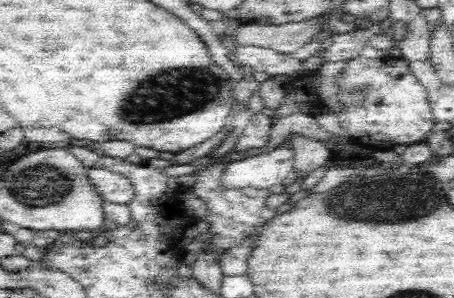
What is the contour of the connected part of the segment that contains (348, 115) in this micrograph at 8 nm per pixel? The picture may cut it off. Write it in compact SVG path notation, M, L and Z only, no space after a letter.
M390 55L372 59L358 56L347 62L346 68L335 76L338 88L338 98L342 110L336 112L340 126L348 132L350 138L359 140L359 144L373 150L390 150L396 144L414 144L424 141L433 131L433 115L426 95L424 85L410 73L408 61L404 58L390 57Z

